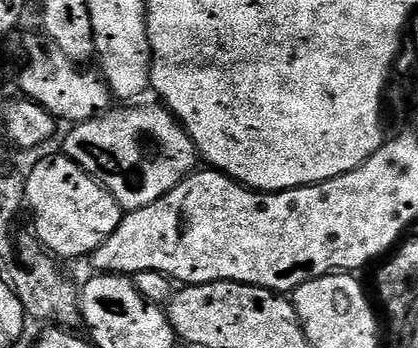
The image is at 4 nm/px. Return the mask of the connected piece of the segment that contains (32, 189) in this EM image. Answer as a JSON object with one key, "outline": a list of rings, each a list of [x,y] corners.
{"outline":[[[57,153],[54,159],[41,159],[33,167],[33,172],[25,179],[25,197],[27,207],[33,210],[37,218],[36,238],[46,252],[52,253],[58,260],[77,259],[80,255],[92,256],[93,251],[121,224],[123,208],[117,203],[112,193],[101,186],[92,175],[88,175],[75,161],[66,159],[64,154]]]}

